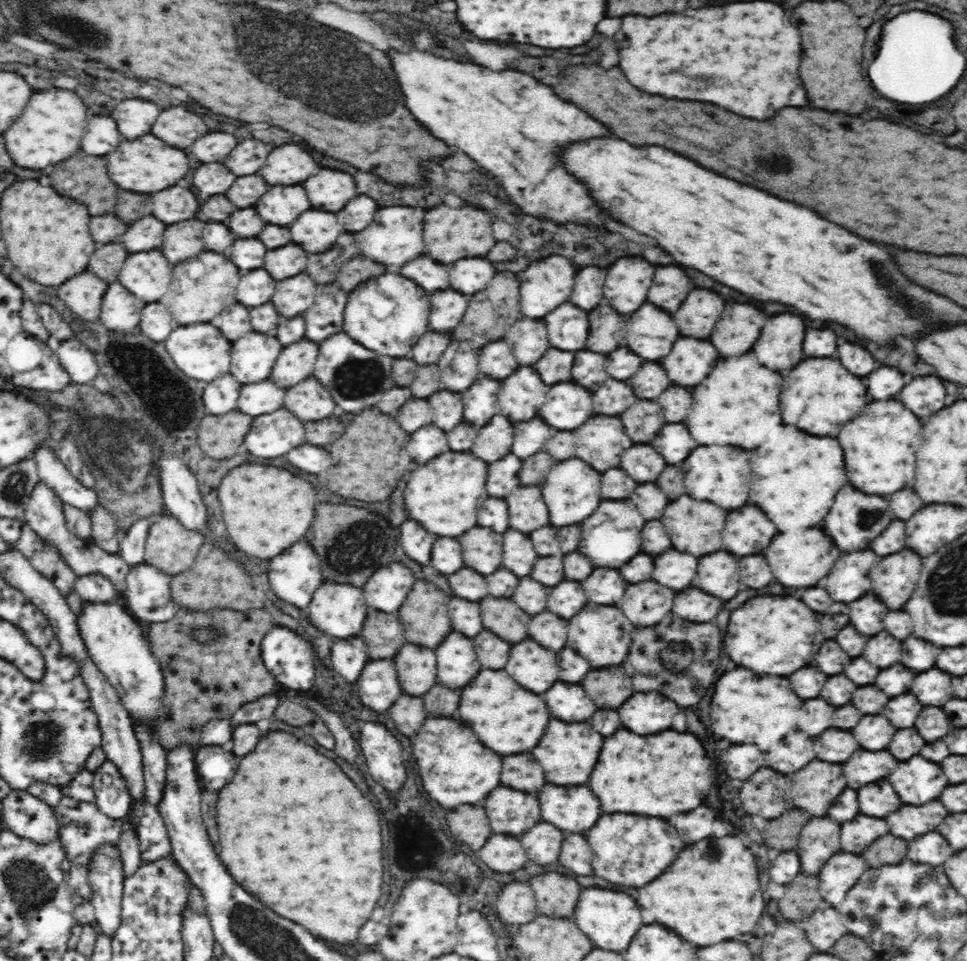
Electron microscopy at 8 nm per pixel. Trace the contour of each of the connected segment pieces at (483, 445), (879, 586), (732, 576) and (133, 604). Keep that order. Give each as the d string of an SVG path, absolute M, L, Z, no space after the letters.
M494 416L486 426L480 428L472 454L482 458L484 462L496 462L510 454L514 440L514 426L504 416Z
M910 550L884 556L870 572L874 594L890 610L902 608L916 590L920 568L920 556Z
M714 552L700 558L696 578L692 586L702 588L722 600L730 600L736 596L740 584L738 562L726 552Z
M147 563L130 566L125 593L130 610L138 618L150 622L174 618L178 606L172 602L170 580L170 575Z

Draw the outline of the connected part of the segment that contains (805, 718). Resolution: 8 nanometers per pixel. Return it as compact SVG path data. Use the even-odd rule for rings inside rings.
M820 698L806 700L802 704L802 710L798 710L798 728L808 732L810 736L822 734L826 728L832 726L832 714L834 708L828 702Z

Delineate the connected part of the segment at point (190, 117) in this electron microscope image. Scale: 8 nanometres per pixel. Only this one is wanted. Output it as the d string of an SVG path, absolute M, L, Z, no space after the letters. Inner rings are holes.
M168 108L164 110L156 124L152 126L152 134L164 140L170 146L186 148L194 144L202 134L206 134L208 128L196 114L184 110L184 108Z

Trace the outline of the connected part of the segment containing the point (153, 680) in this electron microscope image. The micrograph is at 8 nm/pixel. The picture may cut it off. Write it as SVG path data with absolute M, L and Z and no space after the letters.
M85 601L81 611L77 616L78 630L80 630L82 641L88 649L90 658L115 688L119 701L131 716L134 728L138 728L141 732L150 732L155 740L159 740L160 731L156 728L160 724L158 718L164 716L165 675L162 674L161 665L153 655L147 635L140 630L140 626L134 622L134 618L116 602Z

